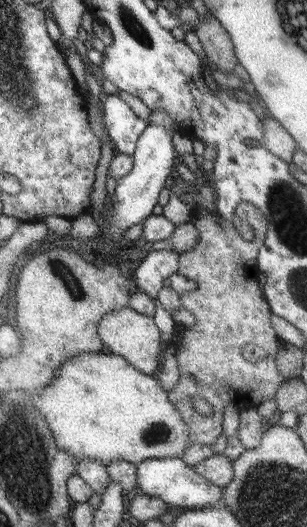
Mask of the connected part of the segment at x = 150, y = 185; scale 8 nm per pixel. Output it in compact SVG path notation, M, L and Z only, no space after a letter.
M149 124L136 143L136 150L132 156L133 169L129 175L117 180L115 202L110 201L107 206L107 216L110 220L105 224L109 229L109 235L114 242L119 242L119 236L137 223L141 223L153 213L153 207L157 205L159 193L167 183L167 177L171 175L171 169L175 165L175 145L173 136L161 125Z

